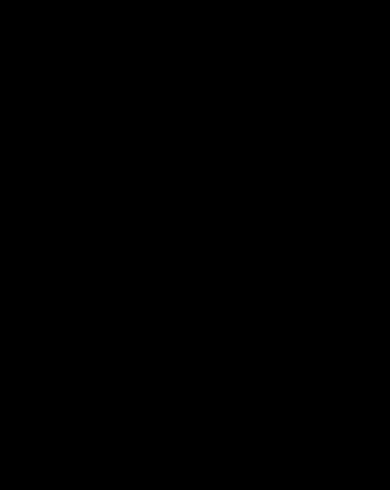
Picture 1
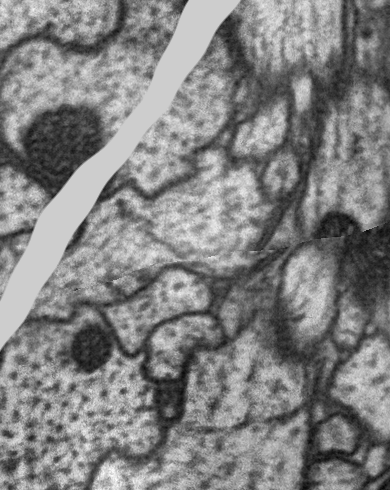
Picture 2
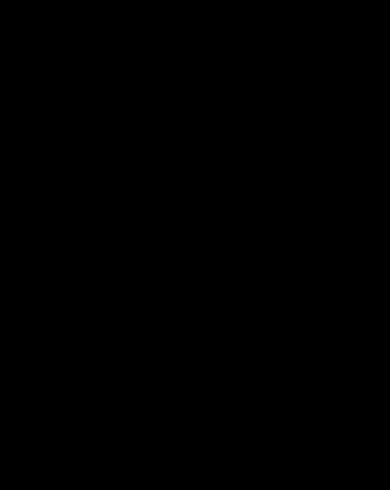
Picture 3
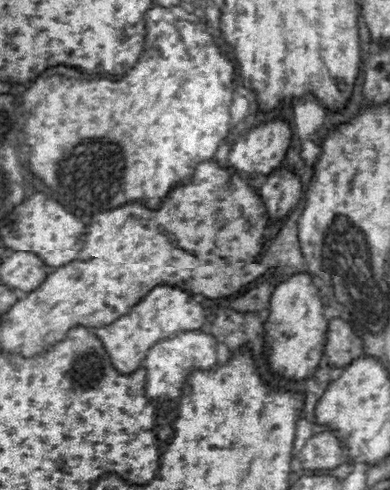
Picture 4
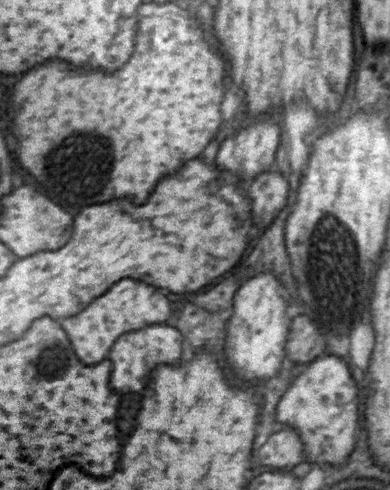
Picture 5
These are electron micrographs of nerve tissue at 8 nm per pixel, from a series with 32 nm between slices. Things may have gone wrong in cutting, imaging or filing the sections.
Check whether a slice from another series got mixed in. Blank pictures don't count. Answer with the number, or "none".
none

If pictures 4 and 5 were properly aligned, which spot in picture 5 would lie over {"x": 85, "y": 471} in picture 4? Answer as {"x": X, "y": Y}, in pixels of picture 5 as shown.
{"x": 46, "y": 461}

